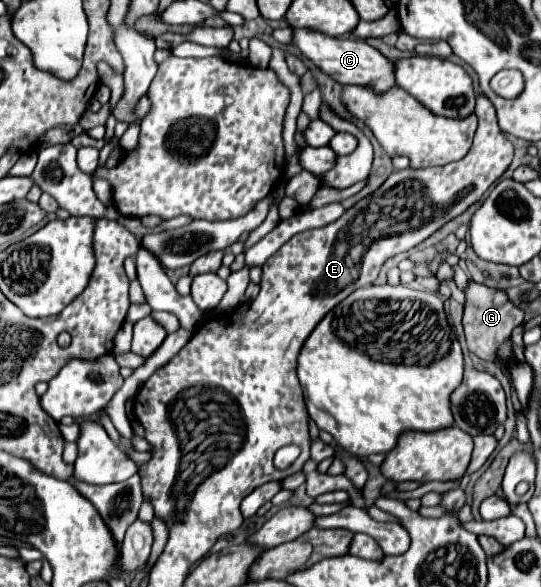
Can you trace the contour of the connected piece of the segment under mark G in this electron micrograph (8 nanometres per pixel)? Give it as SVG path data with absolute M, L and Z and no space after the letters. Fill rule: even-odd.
M470 282L466 290L466 308L464 308L464 334L466 334L466 344L472 354L476 354L480 360L496 362L506 370L506 364L498 358L498 348L504 344L504 340L510 338L510 332L524 322L524 312L514 306L504 290L498 288L488 288L484 284Z

